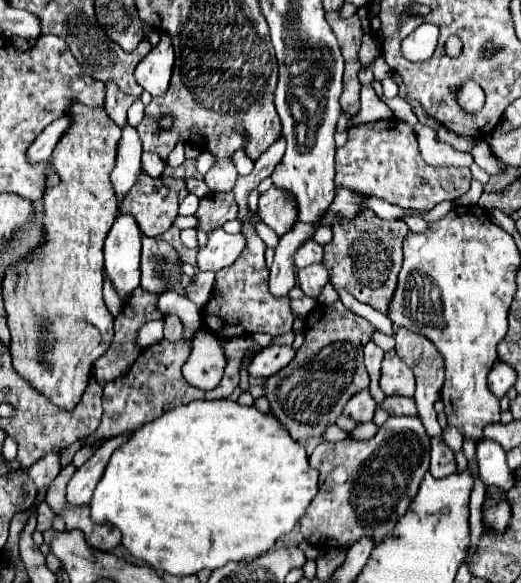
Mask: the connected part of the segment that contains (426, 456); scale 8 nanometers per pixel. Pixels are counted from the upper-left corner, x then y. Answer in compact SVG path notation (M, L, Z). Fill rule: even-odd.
M392 415L388 421L378 429L378 433L368 439L368 441L336 441L336 443L326 443L322 441L310 455L310 467L318 469L320 479L318 479L318 493L310 501L306 513L300 519L300 529L304 539L318 547L350 547L354 545L360 537L370 535L378 541L382 541L398 523L398 519L406 513L408 505L418 493L418 485L428 471L430 463L430 437L426 435L426 429L418 417L410 415ZM340 467L344 471L344 481L332 481L332 469Z

